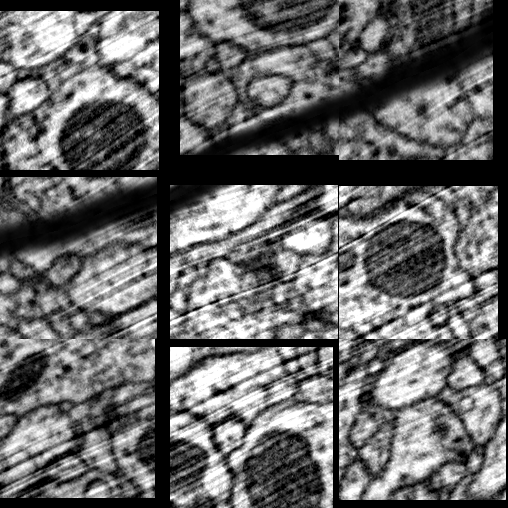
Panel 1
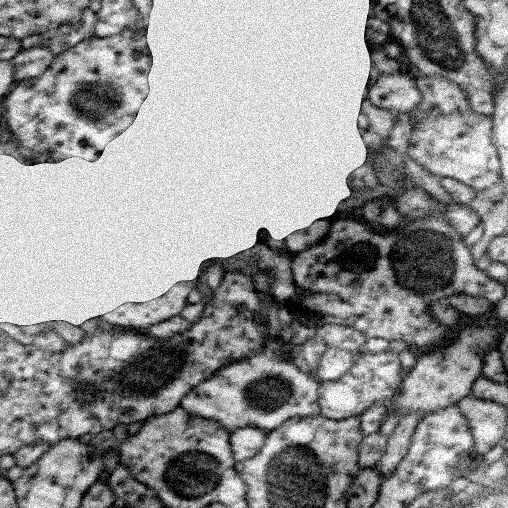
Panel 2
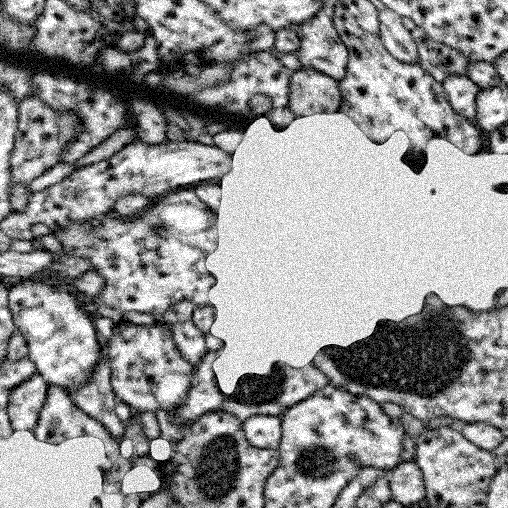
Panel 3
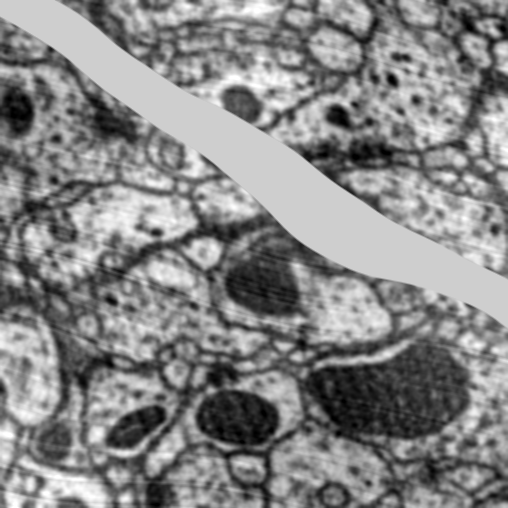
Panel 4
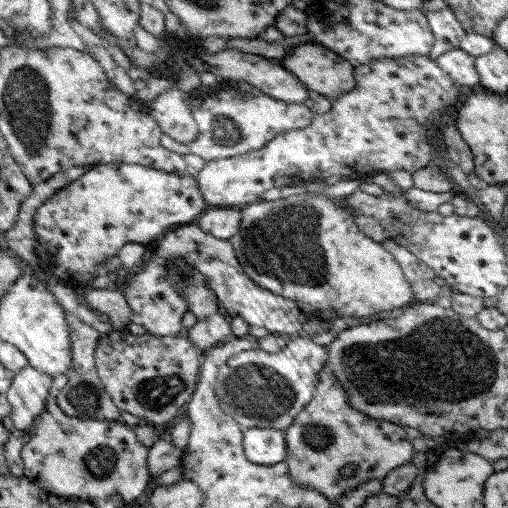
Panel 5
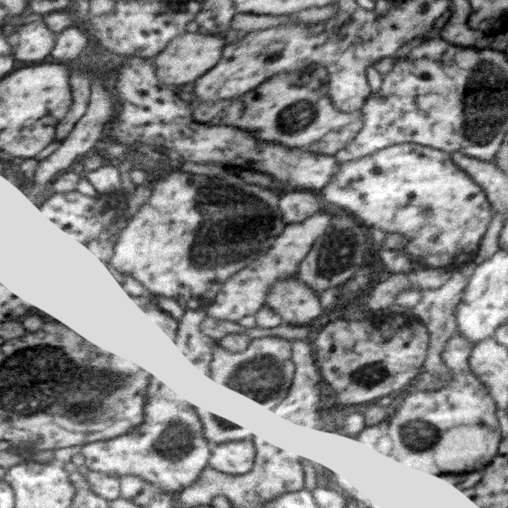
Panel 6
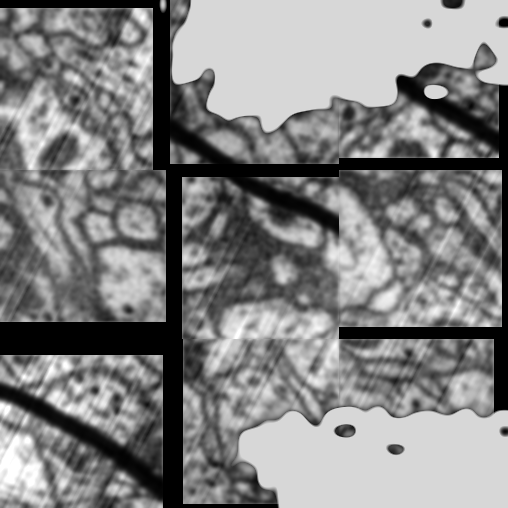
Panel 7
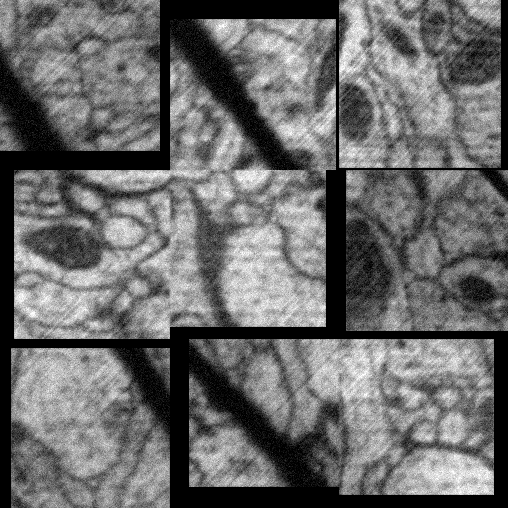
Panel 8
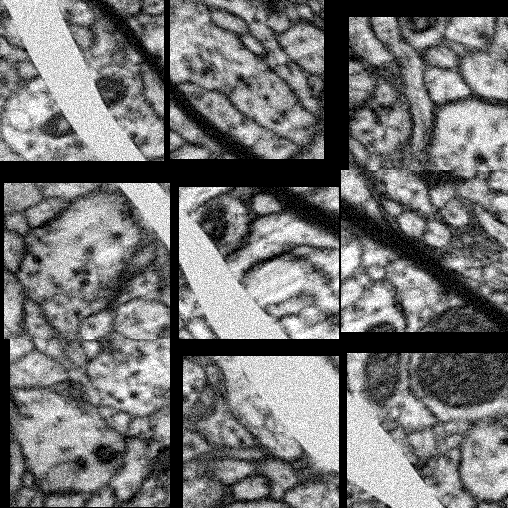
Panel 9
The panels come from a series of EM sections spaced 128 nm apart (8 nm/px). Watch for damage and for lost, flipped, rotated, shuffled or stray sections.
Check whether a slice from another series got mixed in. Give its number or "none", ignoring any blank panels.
8

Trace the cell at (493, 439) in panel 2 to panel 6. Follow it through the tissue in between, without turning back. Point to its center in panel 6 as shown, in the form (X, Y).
(491, 362)

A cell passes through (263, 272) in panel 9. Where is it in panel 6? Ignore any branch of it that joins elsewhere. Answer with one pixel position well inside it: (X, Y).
(290, 298)

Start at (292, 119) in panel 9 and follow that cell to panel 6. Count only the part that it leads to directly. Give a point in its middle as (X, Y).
(356, 38)

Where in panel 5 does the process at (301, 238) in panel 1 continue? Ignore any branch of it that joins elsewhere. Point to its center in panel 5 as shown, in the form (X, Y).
(222, 223)

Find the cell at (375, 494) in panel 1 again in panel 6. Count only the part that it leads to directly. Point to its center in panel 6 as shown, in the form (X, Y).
(453, 431)

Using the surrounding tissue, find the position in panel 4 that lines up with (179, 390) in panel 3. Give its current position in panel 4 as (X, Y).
(157, 432)

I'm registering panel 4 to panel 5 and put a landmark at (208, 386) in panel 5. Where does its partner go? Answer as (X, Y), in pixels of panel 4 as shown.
(192, 413)

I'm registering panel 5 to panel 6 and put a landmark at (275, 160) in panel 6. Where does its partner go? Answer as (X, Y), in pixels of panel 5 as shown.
(243, 176)

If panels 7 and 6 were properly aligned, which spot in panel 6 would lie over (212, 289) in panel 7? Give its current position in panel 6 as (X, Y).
(306, 476)

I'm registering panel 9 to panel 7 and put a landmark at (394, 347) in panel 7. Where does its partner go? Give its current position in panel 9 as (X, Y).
(231, 1)

